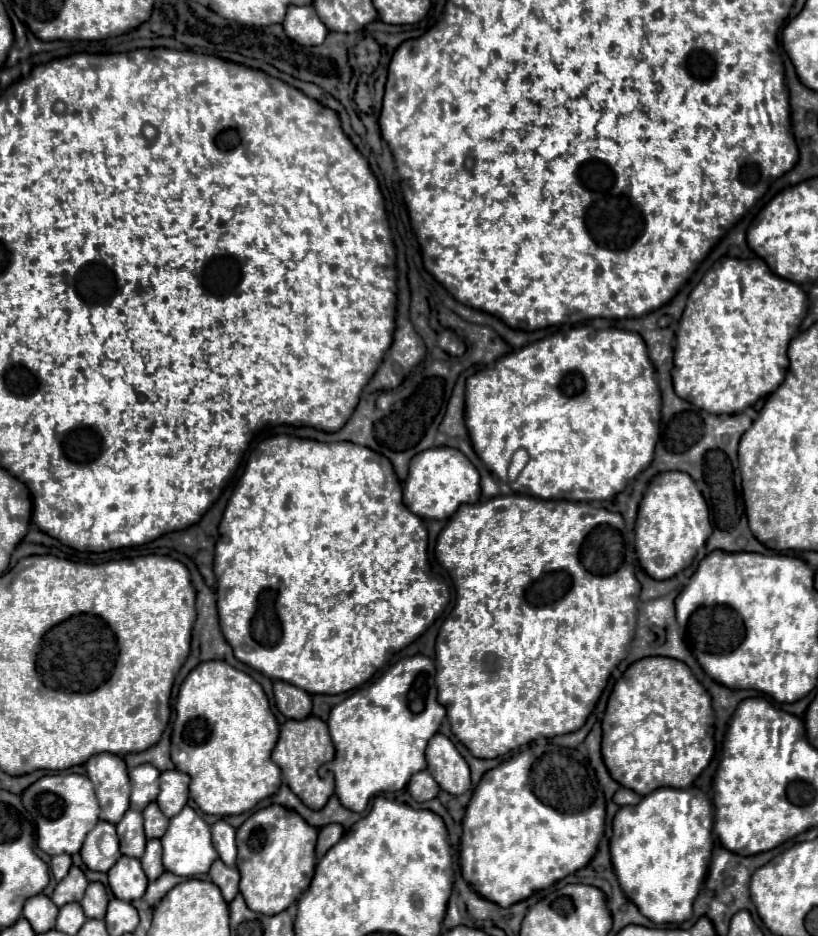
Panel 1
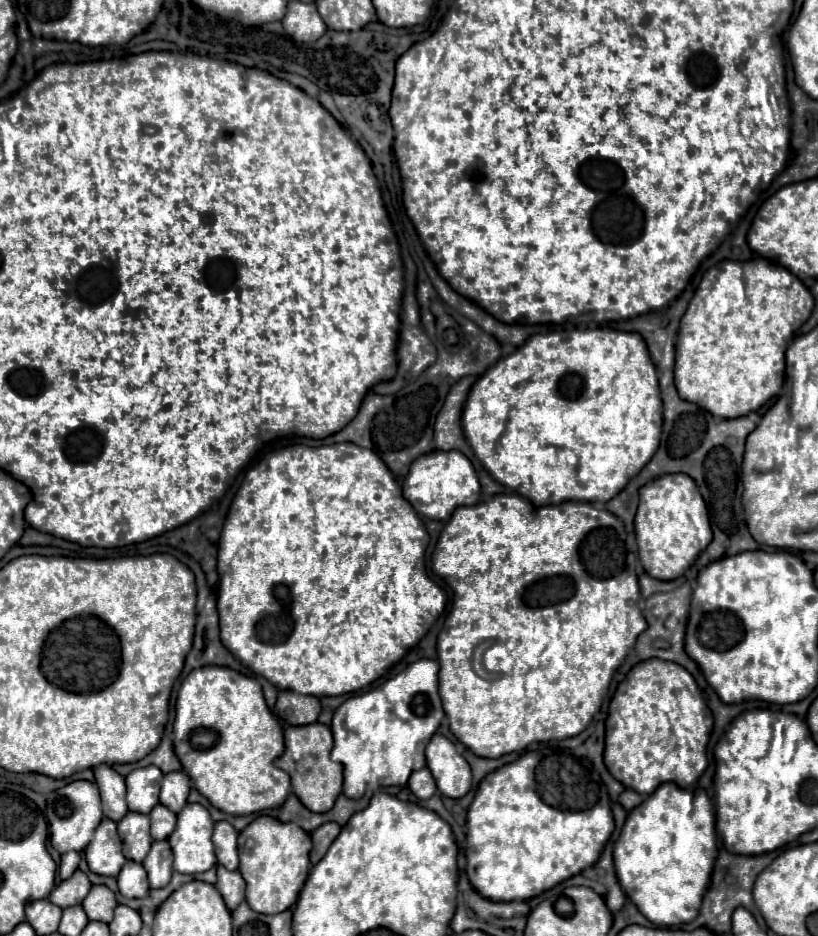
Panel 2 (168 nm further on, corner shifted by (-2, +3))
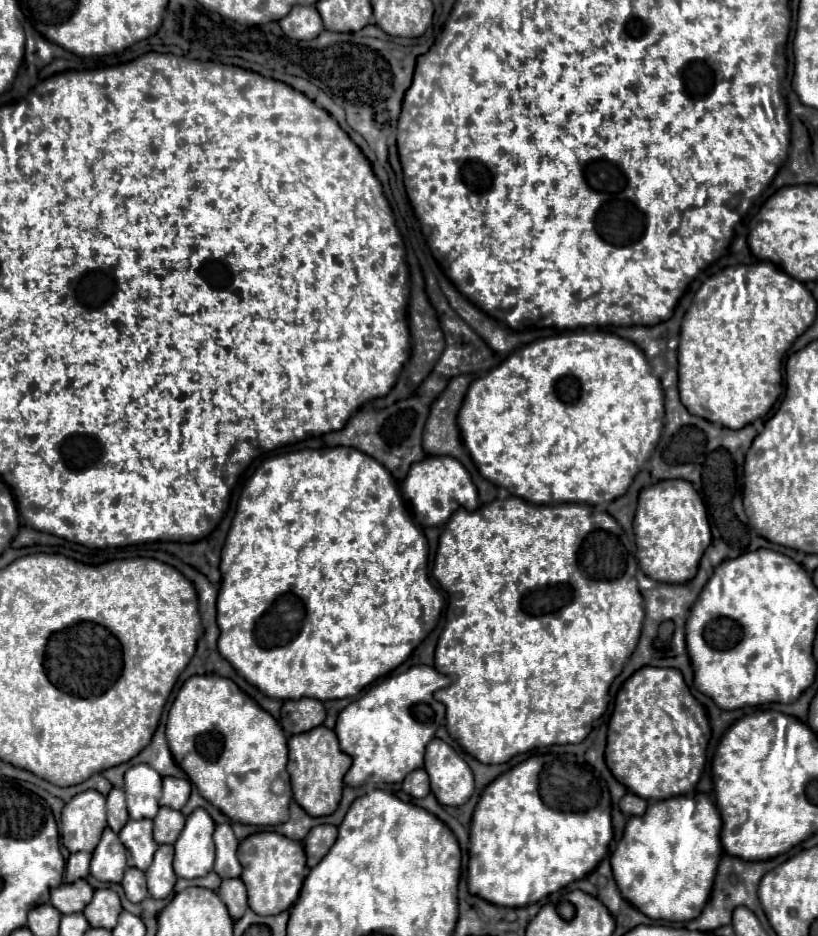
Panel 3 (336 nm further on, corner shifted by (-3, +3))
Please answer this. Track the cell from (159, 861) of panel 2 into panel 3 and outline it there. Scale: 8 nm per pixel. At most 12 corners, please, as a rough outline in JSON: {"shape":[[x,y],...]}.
{"shape":[[159,845],[145,871],[153,899],[171,895],[177,881],[173,845]]}

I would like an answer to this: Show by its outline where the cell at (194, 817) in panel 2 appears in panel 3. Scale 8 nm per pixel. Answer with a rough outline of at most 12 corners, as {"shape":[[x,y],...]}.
{"shape":[[195,809],[177,843],[173,867],[183,879],[213,869],[215,823]]}

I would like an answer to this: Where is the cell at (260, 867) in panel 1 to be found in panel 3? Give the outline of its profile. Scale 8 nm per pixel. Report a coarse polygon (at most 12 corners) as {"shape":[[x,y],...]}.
{"shape":[[257,833],[239,845],[257,915],[291,909],[305,879],[301,843]]}

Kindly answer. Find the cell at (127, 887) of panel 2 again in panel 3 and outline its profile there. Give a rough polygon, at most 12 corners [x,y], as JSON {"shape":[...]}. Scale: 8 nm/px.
{"shape":[[127,869],[121,881],[131,903],[147,897],[145,873]]}

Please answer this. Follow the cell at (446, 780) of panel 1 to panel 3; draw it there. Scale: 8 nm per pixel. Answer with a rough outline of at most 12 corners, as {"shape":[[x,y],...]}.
{"shape":[[441,739],[425,771],[441,805],[463,805],[475,789],[469,765]]}

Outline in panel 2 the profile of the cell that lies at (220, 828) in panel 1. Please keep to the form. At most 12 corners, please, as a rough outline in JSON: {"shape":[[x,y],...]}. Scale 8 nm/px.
{"shape":[[228,821],[214,825],[216,859],[238,869],[238,831]]}

